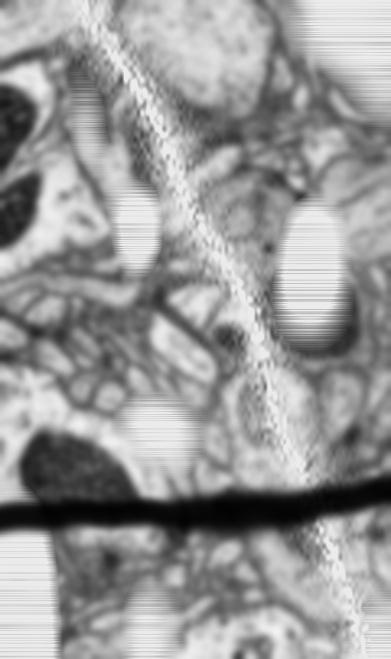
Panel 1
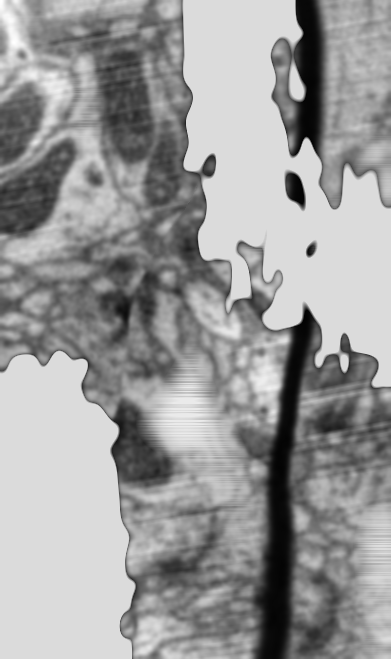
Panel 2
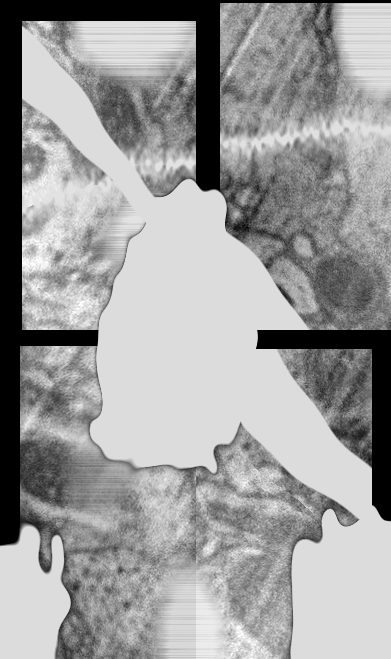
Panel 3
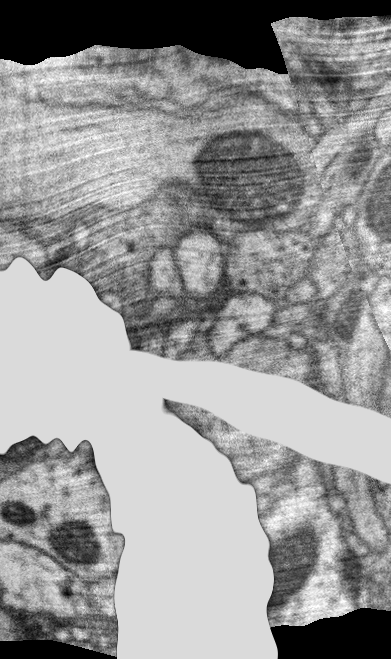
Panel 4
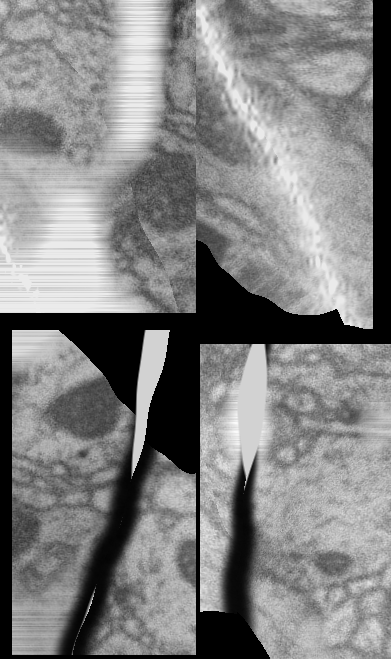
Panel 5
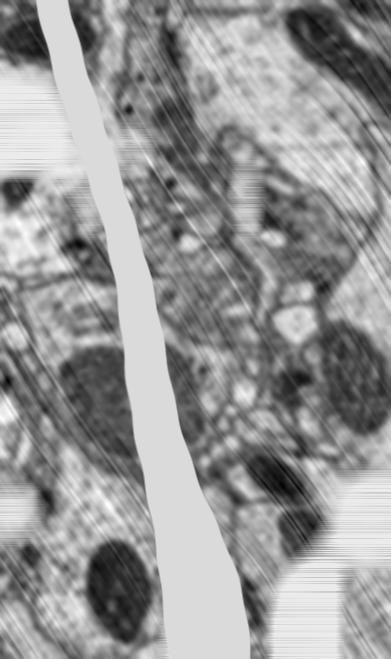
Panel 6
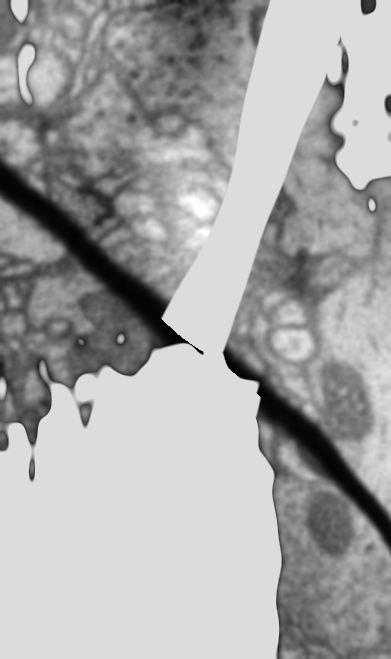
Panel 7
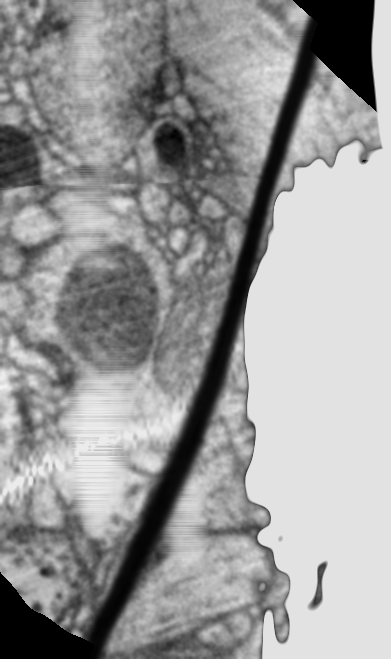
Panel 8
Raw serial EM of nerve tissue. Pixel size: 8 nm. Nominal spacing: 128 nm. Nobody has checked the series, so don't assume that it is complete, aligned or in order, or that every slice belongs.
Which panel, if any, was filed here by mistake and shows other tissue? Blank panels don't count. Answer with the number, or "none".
none

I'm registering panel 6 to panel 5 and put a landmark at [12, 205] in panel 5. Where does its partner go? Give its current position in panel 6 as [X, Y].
[247, 538]

